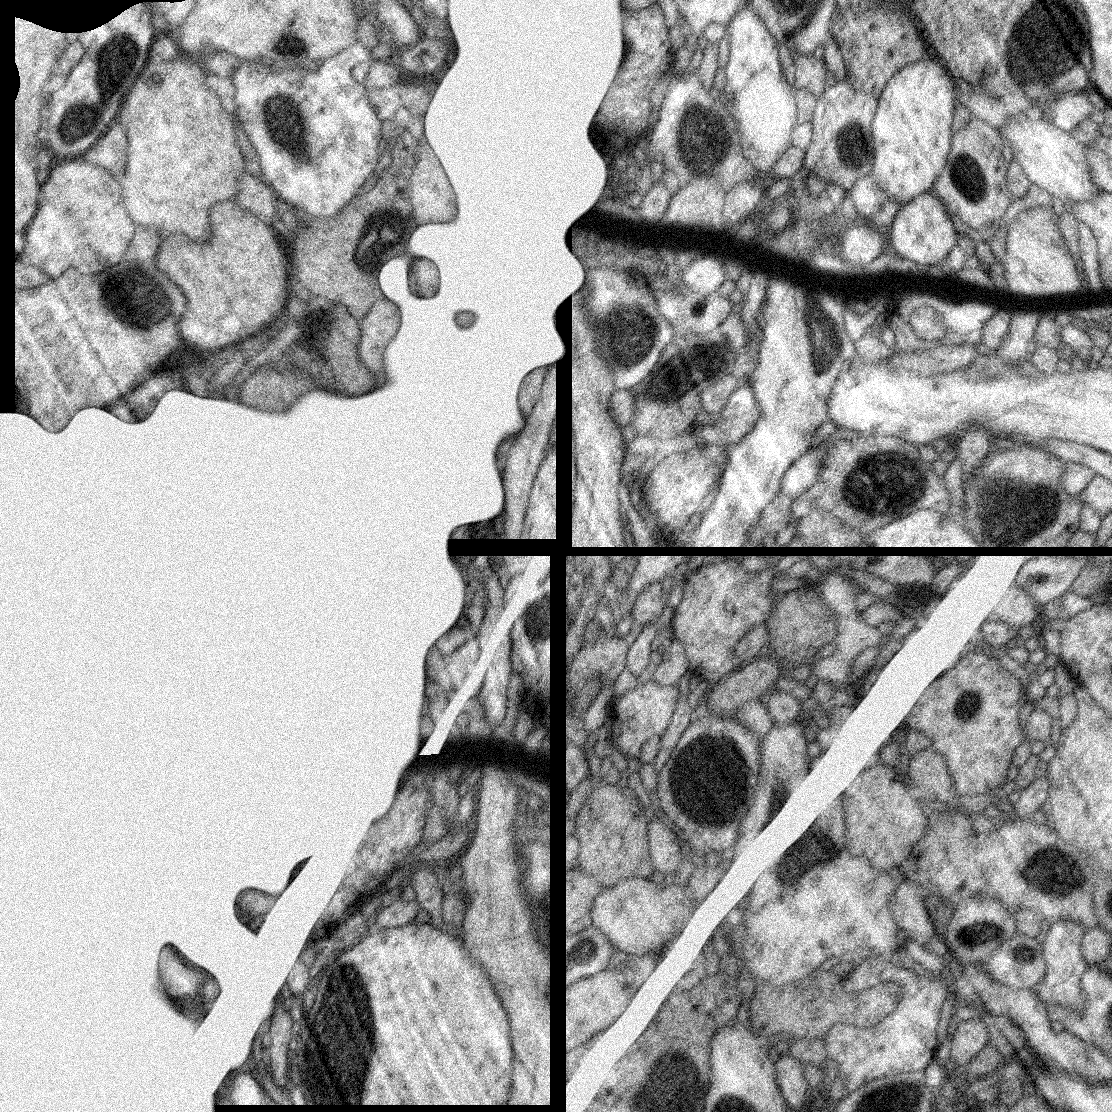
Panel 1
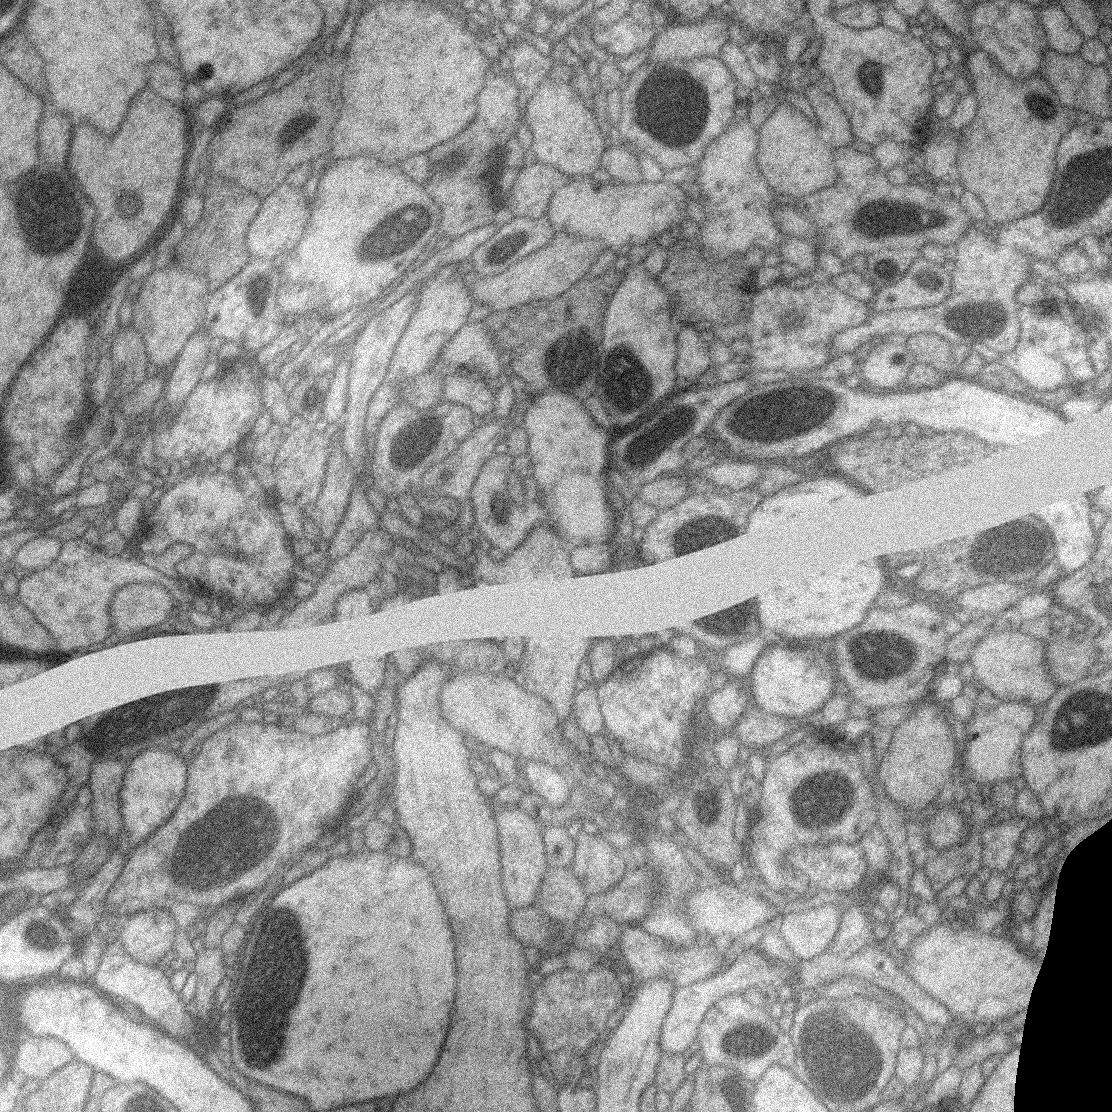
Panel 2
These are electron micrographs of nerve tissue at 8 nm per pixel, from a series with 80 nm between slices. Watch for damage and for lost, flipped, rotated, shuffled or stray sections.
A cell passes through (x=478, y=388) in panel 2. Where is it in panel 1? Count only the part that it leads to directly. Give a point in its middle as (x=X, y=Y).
(x=699, y=8)

